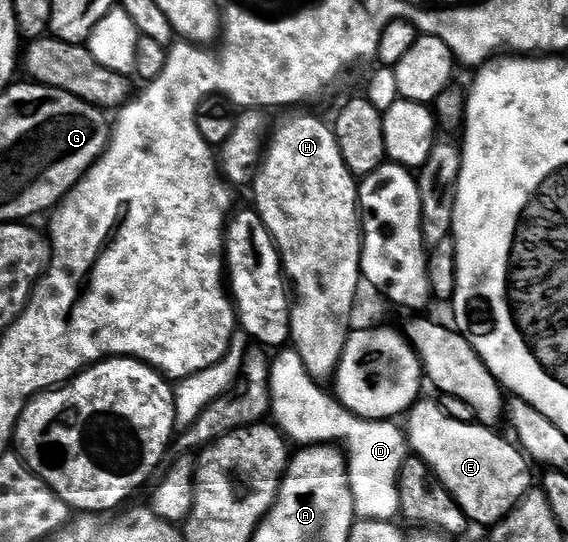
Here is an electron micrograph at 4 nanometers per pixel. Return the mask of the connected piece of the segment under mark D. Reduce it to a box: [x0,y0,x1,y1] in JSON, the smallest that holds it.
[269,347,407,521]

